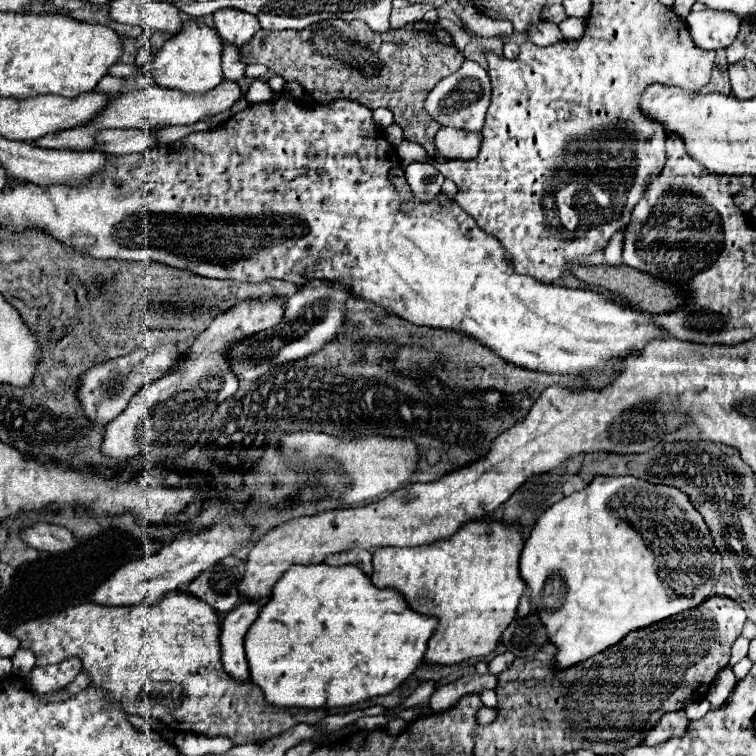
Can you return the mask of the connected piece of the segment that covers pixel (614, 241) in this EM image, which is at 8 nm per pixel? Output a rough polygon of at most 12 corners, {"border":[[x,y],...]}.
{"border":[[623,234],[609,238],[603,250],[605,262],[611,266],[623,264]]}

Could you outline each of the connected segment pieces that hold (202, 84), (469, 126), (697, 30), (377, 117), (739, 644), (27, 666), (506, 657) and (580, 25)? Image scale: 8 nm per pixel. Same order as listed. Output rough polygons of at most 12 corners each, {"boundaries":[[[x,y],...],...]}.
{"boundaries":[[[195,18],[143,68],[187,94],[221,80],[221,40]],[[473,60],[425,100],[443,126],[481,132],[491,78]],[[707,8],[685,24],[697,48],[719,50],[735,40],[741,18]],[[377,108],[373,120],[377,128],[387,128],[393,114],[387,108]],[[740,636],[733,644],[729,668],[747,656],[750,640]],[[19,648],[11,660],[13,668],[21,668],[21,676],[27,676],[35,666],[31,650]],[[511,652],[497,654],[489,662],[489,674],[499,676],[511,666]],[[565,18],[559,24],[565,40],[579,40],[583,18]]]}

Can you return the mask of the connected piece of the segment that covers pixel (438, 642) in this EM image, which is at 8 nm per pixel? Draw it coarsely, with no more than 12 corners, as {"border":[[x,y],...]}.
{"border":[[519,526],[377,548],[371,582],[435,616],[423,662],[489,656],[515,620]]}

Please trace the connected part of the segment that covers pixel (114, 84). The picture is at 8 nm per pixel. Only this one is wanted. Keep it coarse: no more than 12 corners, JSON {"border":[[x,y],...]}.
{"border":[[109,74],[97,84],[95,92],[115,96],[123,88],[121,78]]}

